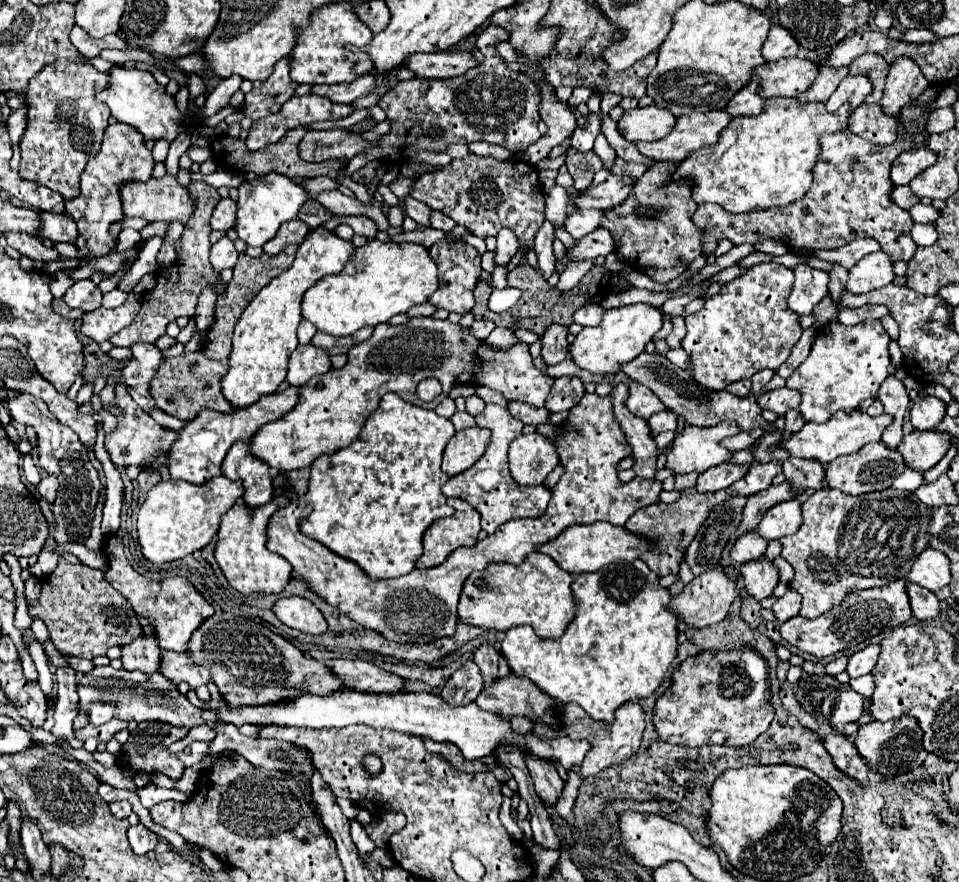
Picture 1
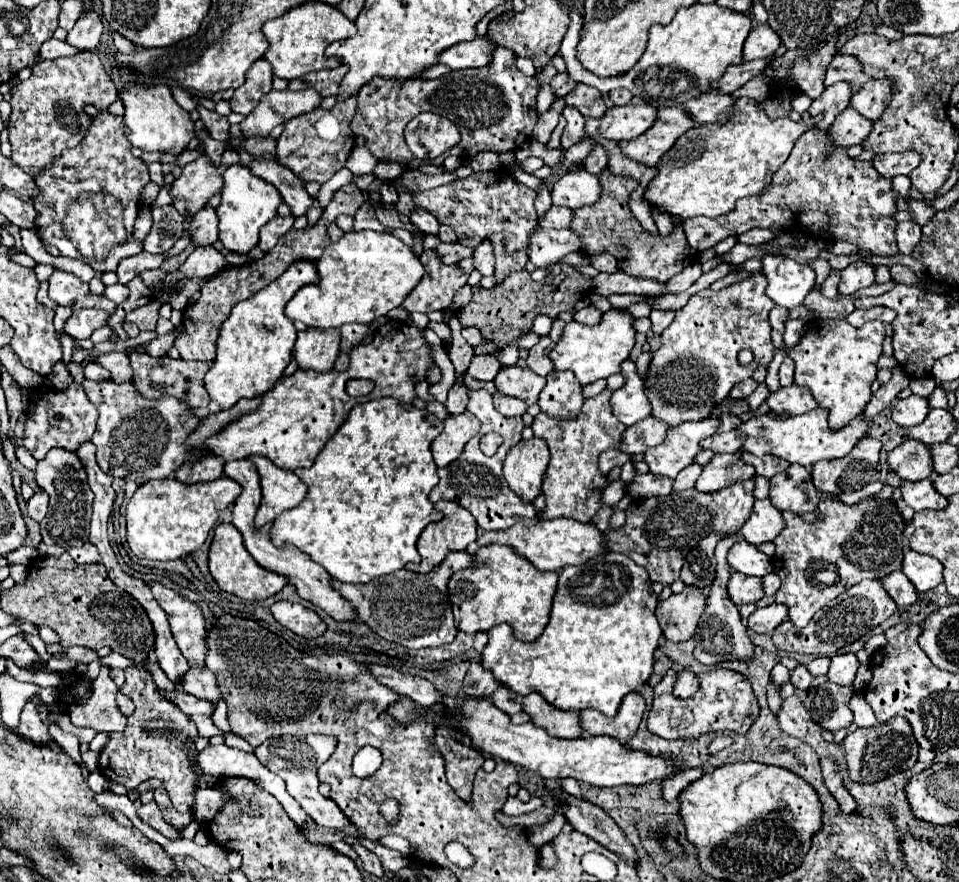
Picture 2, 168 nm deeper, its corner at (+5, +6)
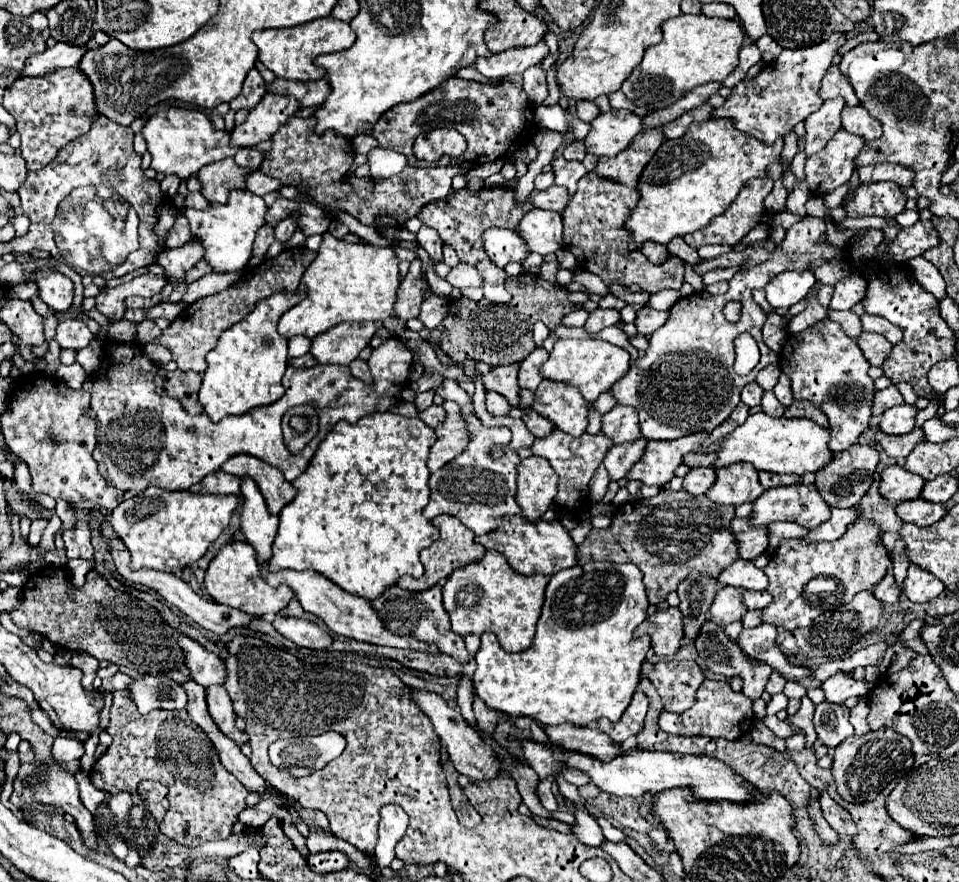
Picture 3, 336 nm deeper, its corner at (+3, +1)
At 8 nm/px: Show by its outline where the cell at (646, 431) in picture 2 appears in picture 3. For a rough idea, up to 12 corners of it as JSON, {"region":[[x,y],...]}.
{"region":[[649,441],[613,445],[603,461],[619,481],[641,459]]}

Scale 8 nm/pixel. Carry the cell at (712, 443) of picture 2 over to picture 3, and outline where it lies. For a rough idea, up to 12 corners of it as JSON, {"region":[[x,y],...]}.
{"region":[[715,451],[689,453],[685,465],[689,467],[709,467],[717,459]]}

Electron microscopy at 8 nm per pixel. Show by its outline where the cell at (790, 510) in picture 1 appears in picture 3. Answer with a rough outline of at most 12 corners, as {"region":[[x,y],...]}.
{"region":[[749,517],[731,521],[739,555],[753,561],[769,547],[769,529]]}

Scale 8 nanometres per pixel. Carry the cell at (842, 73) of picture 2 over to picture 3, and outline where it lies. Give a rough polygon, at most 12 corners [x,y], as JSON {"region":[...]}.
{"region":[[831,65],[821,89],[821,99],[843,97],[847,105],[857,105],[851,83]]}

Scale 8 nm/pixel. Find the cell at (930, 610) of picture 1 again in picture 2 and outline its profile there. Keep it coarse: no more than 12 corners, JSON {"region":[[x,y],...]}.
{"region":[[901,570],[883,578],[883,588],[897,606],[917,600],[915,586]]}

